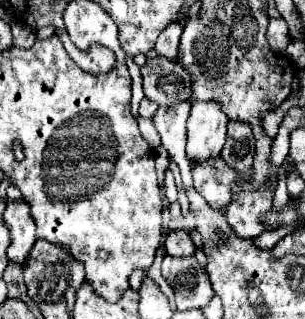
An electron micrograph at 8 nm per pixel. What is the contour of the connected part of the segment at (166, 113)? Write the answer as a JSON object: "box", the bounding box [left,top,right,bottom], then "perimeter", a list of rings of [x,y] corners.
{"box":[153,102,193,189],"perimeter":[[[177,102],[175,106],[159,108],[153,118],[157,132],[161,134],[161,145],[167,150],[171,160],[179,167],[186,189],[193,188],[191,167],[185,152],[183,152],[185,150],[185,124],[189,118],[189,110],[191,110],[189,102]]]}

